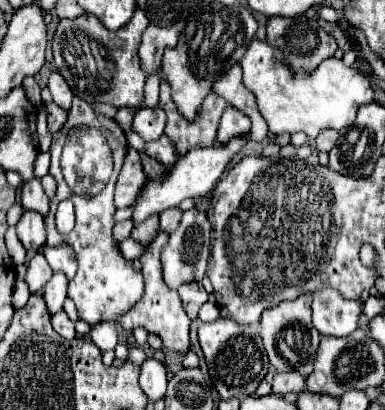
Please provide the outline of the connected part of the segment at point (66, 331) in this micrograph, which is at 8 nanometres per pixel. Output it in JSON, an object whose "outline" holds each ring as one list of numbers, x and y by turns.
{"outline":[[60,310,58,314,52,316,52,326,54,330,62,336,62,338,74,338,76,332,74,332,74,322,68,318,68,314,64,310]]}

